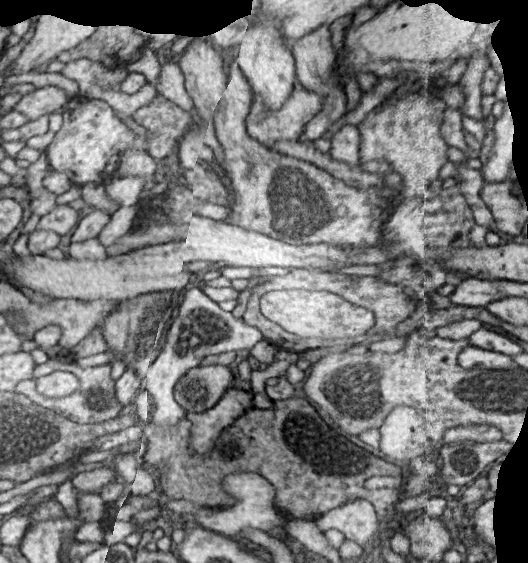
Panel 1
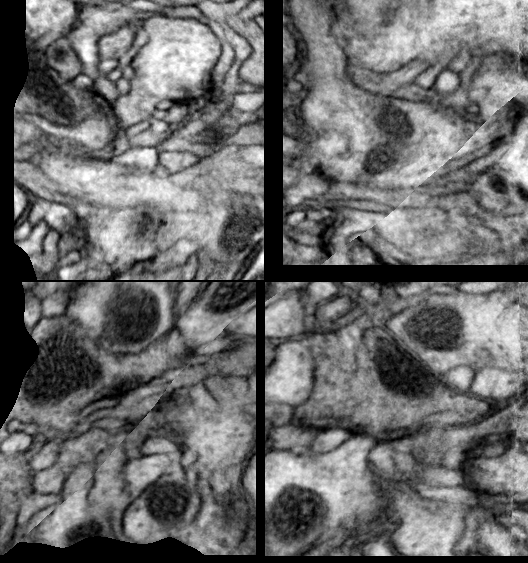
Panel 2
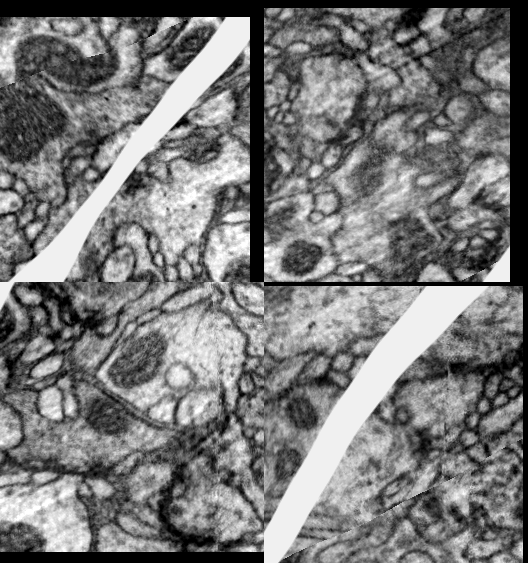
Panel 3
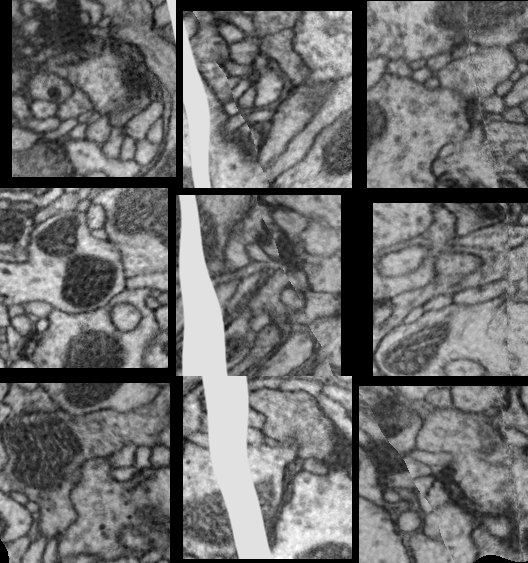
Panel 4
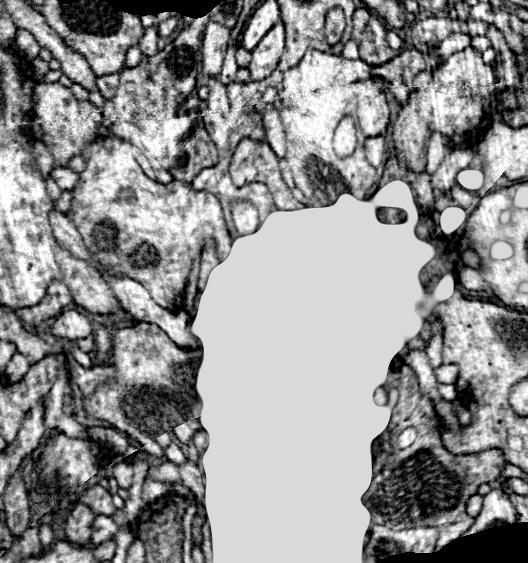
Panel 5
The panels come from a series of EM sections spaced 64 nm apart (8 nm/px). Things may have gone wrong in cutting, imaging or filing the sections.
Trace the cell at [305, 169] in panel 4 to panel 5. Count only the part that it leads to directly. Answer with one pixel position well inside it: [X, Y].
[145, 231]

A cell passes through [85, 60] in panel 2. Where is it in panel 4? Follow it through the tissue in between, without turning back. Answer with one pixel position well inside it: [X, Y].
[40, 110]

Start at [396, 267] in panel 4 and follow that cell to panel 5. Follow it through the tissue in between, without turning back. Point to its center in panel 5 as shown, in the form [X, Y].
[246, 215]

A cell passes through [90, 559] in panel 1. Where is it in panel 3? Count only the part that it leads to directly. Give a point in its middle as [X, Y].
[115, 273]

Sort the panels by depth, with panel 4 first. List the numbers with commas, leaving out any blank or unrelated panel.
4, 5, 3, 2, 1

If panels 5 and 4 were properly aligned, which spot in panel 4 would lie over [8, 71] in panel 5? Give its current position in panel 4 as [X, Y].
[520, 17]

